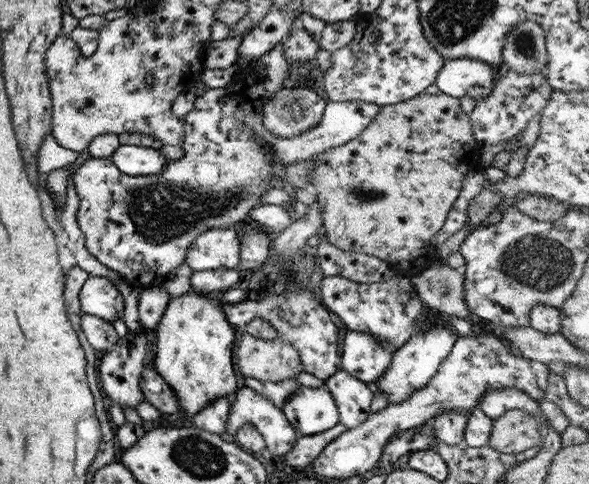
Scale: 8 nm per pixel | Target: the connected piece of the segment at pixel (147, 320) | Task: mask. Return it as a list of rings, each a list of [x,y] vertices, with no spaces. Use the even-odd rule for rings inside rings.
[[[157,284],[140,290],[137,299],[140,325],[154,330],[170,298],[171,296],[164,289],[158,287]]]

